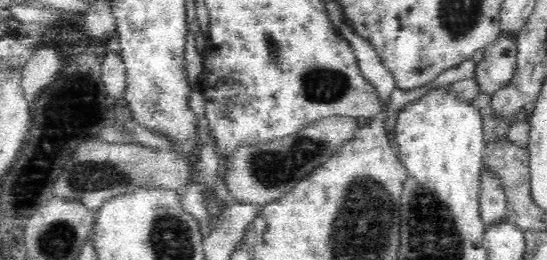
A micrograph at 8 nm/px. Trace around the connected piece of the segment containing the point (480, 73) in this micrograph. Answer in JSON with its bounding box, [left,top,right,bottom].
[474,32,516,96]

